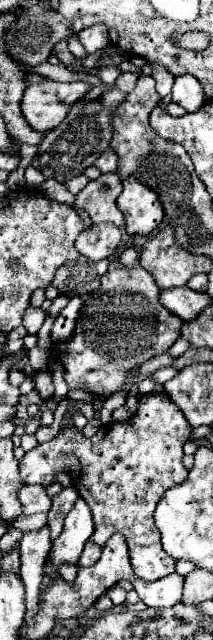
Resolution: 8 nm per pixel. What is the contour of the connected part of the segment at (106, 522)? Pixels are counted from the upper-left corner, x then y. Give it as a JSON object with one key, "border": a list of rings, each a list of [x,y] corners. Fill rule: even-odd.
{"border":[[[139,394],[137,404],[137,412],[129,422],[101,426],[93,438],[85,438],[81,430],[73,426],[63,428],[57,438],[25,452],[19,468],[25,484],[41,486],[49,486],[57,472],[67,472],[79,496],[87,500],[93,512],[95,532],[91,540],[103,546],[115,532],[123,532],[135,574],[143,580],[159,580],[175,572],[177,560],[163,550],[153,512],[165,490],[179,486],[187,478],[181,460],[183,446],[191,440],[193,428],[165,394]]]}

